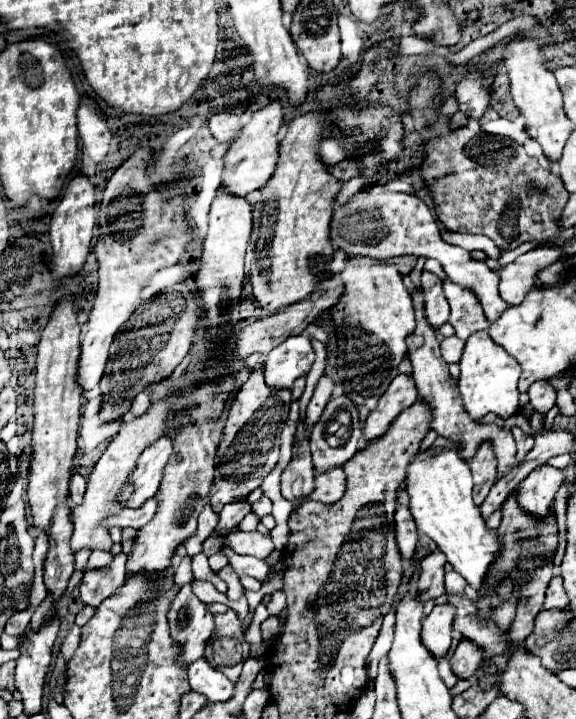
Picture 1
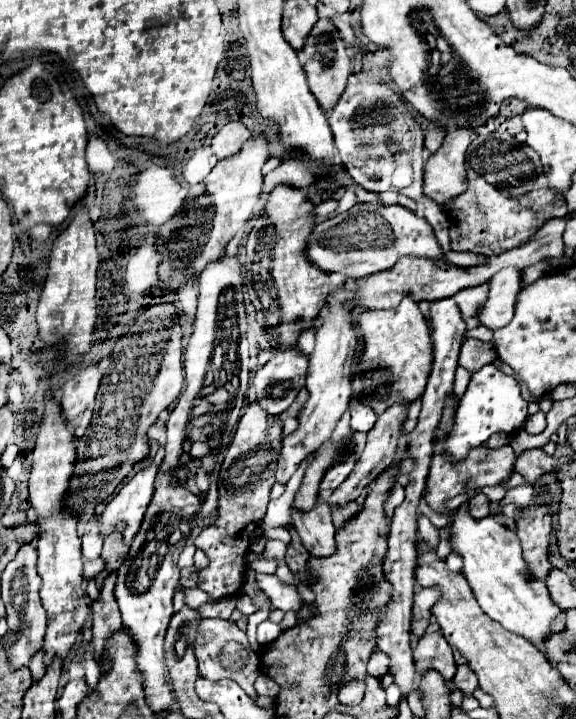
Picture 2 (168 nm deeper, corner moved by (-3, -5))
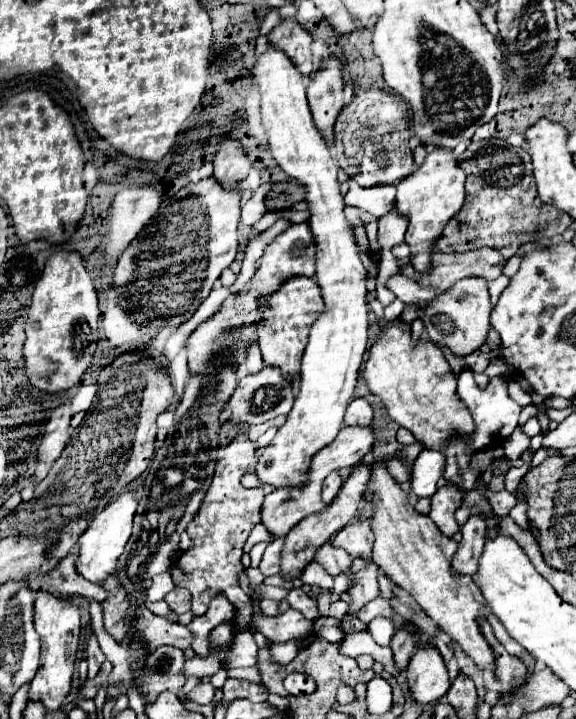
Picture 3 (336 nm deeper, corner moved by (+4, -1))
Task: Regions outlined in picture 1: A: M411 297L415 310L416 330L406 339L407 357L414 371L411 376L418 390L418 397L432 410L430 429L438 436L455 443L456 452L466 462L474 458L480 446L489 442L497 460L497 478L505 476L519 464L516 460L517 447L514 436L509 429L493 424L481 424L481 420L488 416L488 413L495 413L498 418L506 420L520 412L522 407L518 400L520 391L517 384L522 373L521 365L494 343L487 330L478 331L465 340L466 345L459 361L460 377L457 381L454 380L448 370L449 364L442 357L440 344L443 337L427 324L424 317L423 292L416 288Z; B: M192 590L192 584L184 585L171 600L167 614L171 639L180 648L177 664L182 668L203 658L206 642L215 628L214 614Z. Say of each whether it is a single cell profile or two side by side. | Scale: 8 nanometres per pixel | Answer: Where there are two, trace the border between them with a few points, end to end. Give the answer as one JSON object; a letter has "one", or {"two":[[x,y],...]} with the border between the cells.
{"A":{"two":[[457,381],[458,394],[465,412],[473,420],[480,422]]},"B":"one"}

